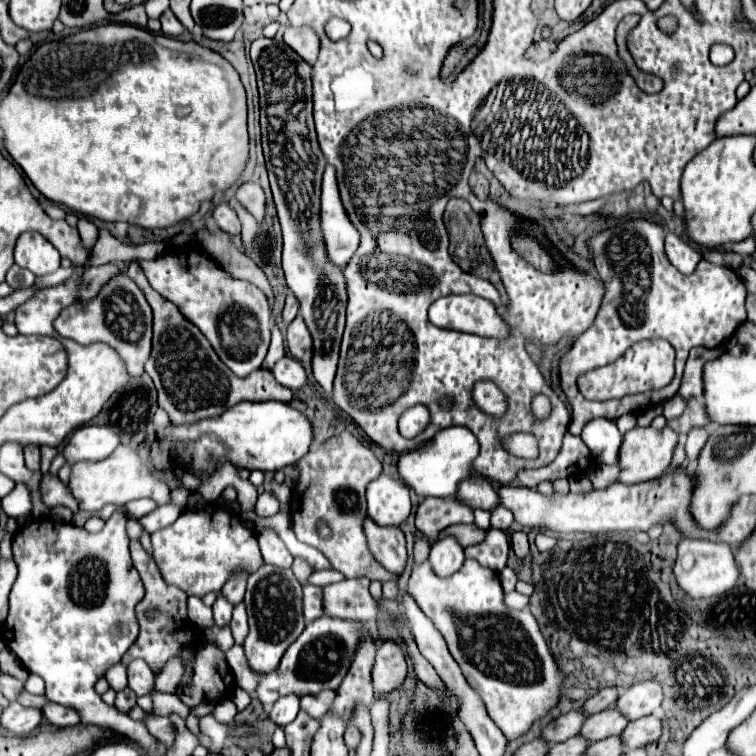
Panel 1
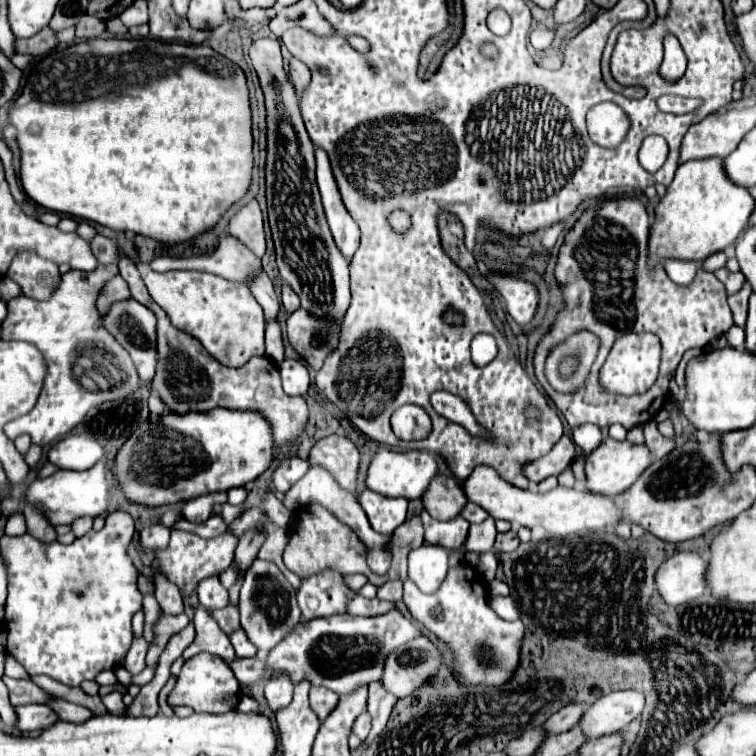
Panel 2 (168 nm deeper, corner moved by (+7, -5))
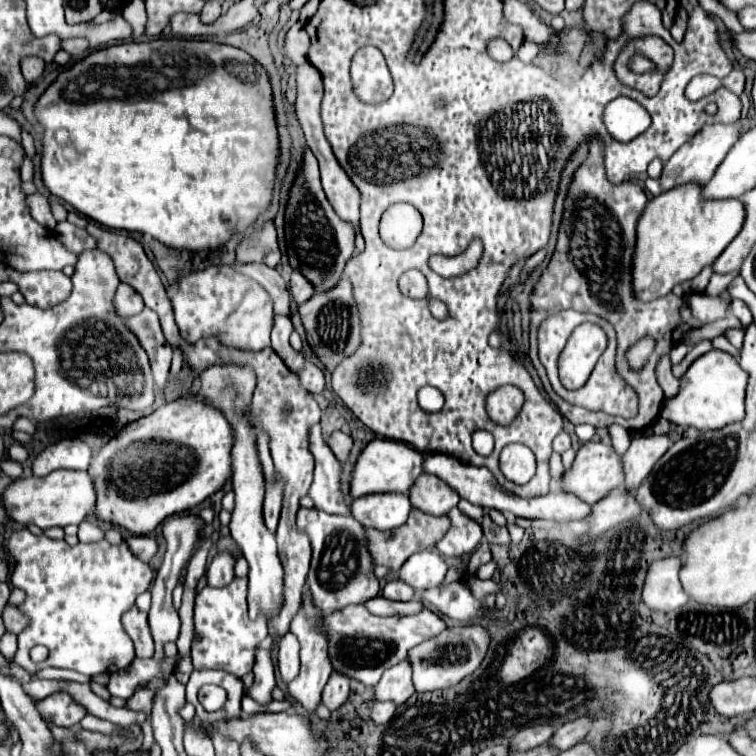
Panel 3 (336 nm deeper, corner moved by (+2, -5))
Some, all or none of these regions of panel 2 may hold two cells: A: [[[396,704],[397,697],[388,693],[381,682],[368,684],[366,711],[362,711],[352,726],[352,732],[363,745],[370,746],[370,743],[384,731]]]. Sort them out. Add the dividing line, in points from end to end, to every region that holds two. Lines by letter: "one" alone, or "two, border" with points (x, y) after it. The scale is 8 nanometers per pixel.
A: two, border (366, 709), (371, 725), (363, 742)

